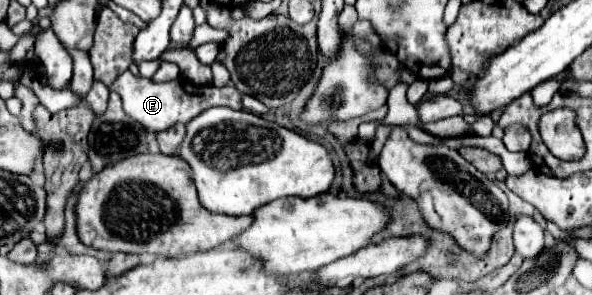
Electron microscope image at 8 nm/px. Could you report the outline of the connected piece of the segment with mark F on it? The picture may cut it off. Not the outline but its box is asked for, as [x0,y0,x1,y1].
[111,71,241,133]

